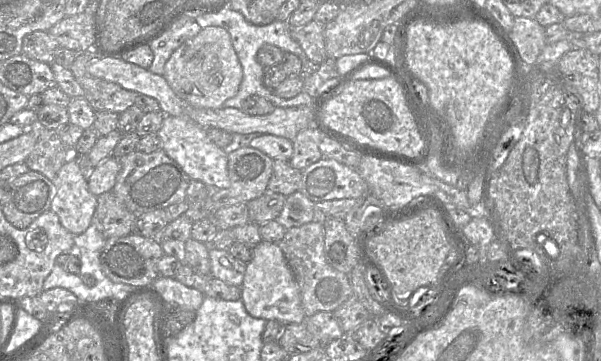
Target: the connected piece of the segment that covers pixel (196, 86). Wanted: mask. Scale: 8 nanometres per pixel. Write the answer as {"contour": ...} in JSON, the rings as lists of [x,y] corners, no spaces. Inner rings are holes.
{"contour":[[[208,26],[171,54],[163,76],[173,91],[192,106],[218,109],[238,93],[243,80],[243,69],[229,32],[219,26]]]}

